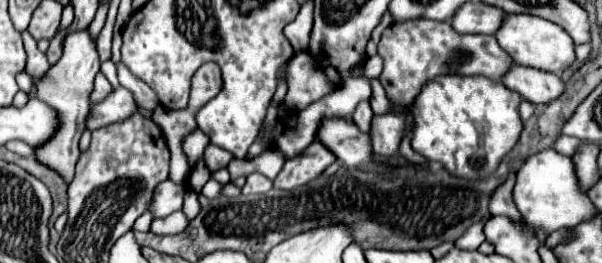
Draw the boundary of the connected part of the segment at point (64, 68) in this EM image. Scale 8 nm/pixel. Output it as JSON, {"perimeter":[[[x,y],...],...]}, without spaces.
{"perimeter":[[[75,31],[65,37],[63,45],[63,57],[43,75],[43,79],[37,85],[37,99],[41,99],[47,105],[53,105],[53,109],[59,113],[59,133],[47,141],[47,145],[35,149],[35,159],[49,169],[55,169],[67,185],[71,183],[71,177],[75,173],[75,163],[79,159],[79,137],[85,131],[85,119],[89,113],[89,95],[93,91],[95,75],[99,71],[99,57],[95,43],[91,41],[87,31]]]}

